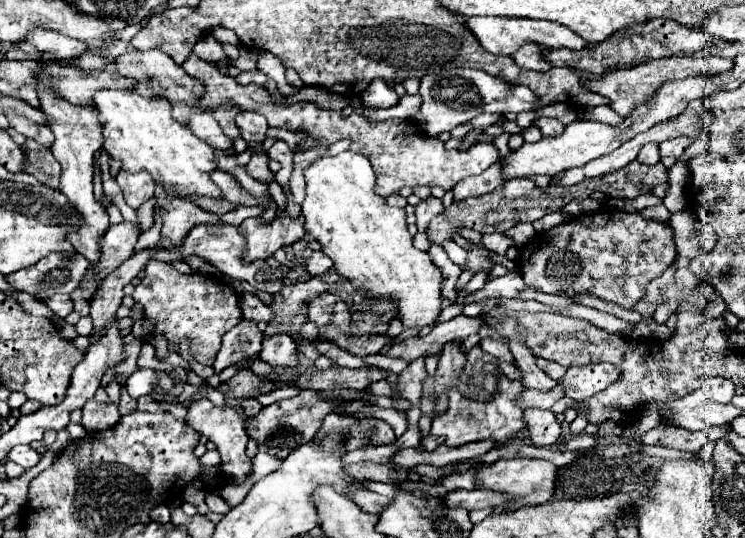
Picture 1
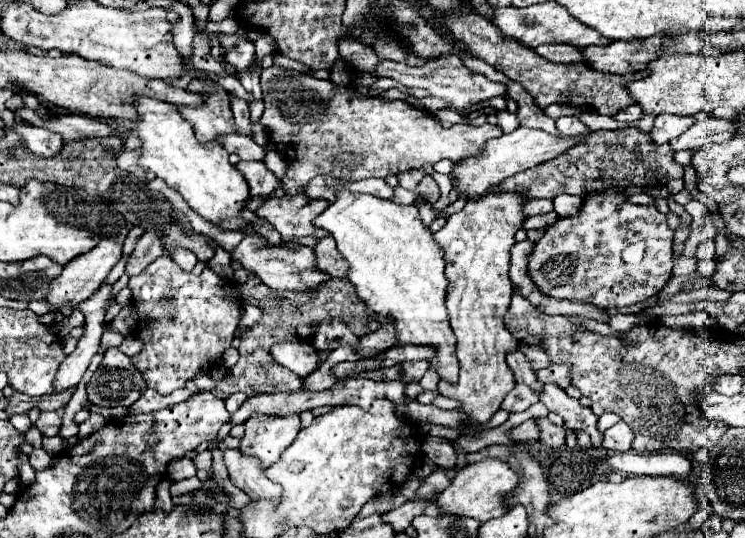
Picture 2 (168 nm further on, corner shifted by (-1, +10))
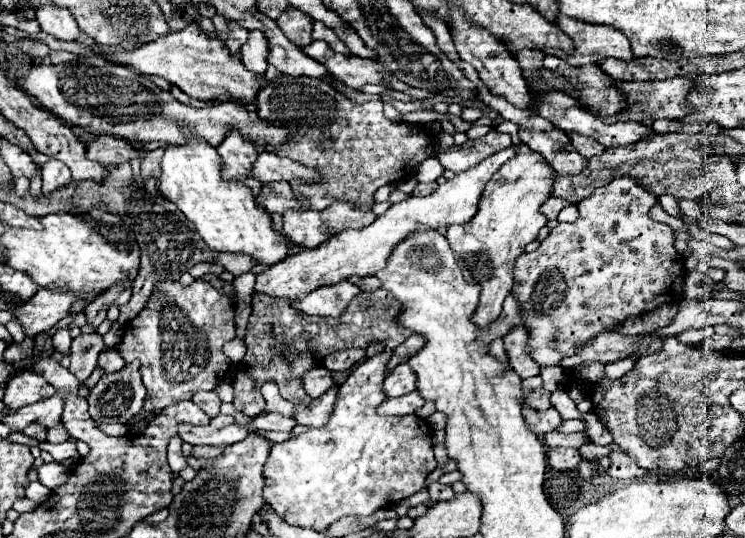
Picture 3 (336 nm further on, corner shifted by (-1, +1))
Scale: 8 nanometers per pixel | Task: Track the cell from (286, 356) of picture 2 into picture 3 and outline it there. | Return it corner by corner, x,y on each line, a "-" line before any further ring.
315,366
303,374
303,386
311,398
317,398
325,390
329,390
335,384
331,378
331,372
325,366

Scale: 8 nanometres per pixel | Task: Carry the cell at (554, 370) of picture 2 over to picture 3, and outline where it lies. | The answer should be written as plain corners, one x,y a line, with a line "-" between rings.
531,376
523,380
523,396
527,398
527,402
531,402
531,406
535,406
537,410
547,410
551,408
551,394
543,388
543,380
541,376

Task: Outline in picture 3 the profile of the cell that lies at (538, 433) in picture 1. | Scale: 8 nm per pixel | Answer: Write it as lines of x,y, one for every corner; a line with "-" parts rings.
553,448
547,454
547,462
553,470
577,470
581,456
575,448

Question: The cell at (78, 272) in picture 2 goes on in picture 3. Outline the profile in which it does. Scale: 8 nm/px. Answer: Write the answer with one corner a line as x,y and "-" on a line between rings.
41,288
31,302
25,302
21,310
15,312
15,318
23,324
27,336
37,336
39,332
47,332
59,320
63,320
75,300
79,300
79,296
71,290

